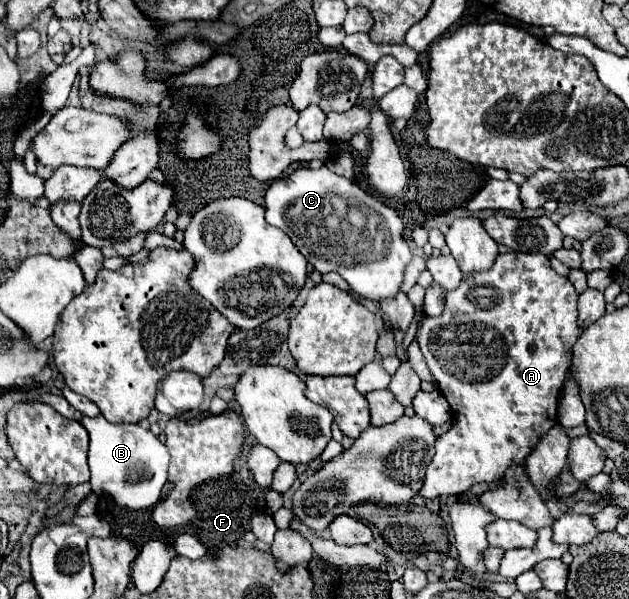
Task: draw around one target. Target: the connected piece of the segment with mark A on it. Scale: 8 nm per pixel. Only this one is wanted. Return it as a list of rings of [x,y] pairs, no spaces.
[[[503,253],[497,255],[495,263],[491,269],[487,271],[477,271],[477,273],[469,273],[461,279],[461,285],[453,291],[447,291],[447,299],[445,299],[445,309],[439,317],[423,317],[421,329],[417,333],[417,341],[419,347],[427,359],[427,365],[443,393],[443,397],[447,399],[447,403],[451,405],[453,411],[453,419],[455,425],[443,433],[437,439],[437,453],[433,457],[433,461],[427,467],[427,475],[423,481],[423,487],[419,491],[421,497],[425,499],[435,499],[435,497],[447,497],[447,495],[459,495],[463,491],[467,491],[471,485],[475,483],[491,483],[497,481],[499,477],[503,477],[507,465],[511,465],[511,461],[525,461],[525,457],[533,451],[533,447],[537,445],[539,437],[545,435],[553,425],[557,425],[557,405],[559,405],[559,393],[563,389],[565,383],[565,375],[567,375],[567,365],[571,361],[571,349],[575,345],[575,341],[581,337],[583,327],[577,323],[577,291],[573,289],[573,285],[569,283],[567,277],[555,273],[551,269],[549,257],[543,253]]]

